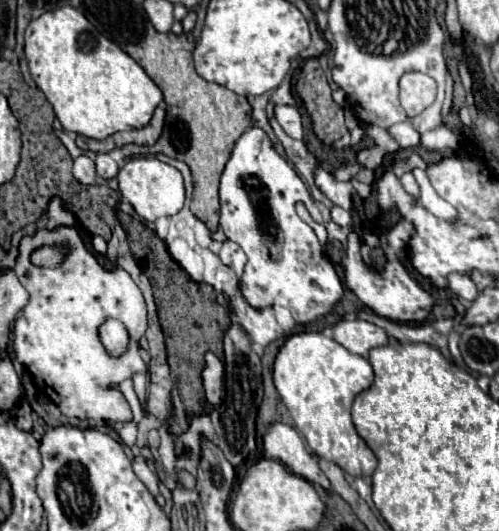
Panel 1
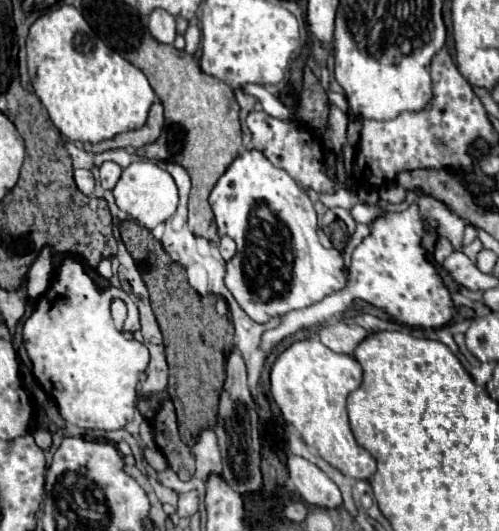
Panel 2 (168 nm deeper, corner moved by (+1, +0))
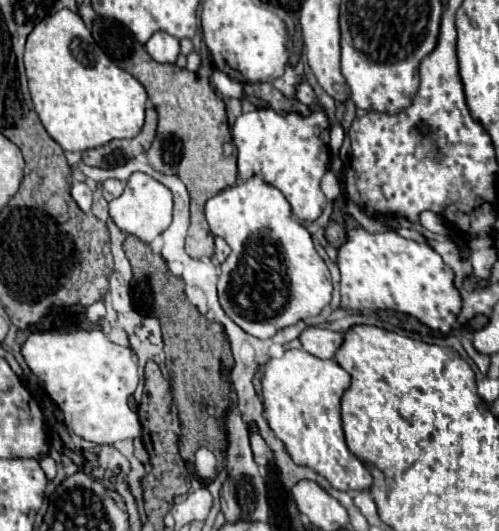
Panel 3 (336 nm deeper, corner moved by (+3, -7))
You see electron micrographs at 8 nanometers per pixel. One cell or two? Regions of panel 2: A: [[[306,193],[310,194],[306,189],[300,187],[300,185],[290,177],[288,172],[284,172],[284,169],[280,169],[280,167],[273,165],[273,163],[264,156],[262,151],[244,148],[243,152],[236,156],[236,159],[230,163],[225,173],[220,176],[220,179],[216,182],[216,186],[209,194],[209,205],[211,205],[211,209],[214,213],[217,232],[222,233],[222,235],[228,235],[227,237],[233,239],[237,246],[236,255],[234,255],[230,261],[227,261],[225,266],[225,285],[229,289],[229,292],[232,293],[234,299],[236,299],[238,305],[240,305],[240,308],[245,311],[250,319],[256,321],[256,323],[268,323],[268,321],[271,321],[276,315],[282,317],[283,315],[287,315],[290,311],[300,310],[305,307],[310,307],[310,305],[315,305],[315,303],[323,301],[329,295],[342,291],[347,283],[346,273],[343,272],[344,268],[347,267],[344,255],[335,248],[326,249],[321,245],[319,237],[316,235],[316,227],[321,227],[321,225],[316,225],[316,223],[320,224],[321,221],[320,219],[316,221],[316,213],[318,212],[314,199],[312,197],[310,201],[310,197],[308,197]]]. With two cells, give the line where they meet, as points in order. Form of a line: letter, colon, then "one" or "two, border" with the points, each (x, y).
A: one

